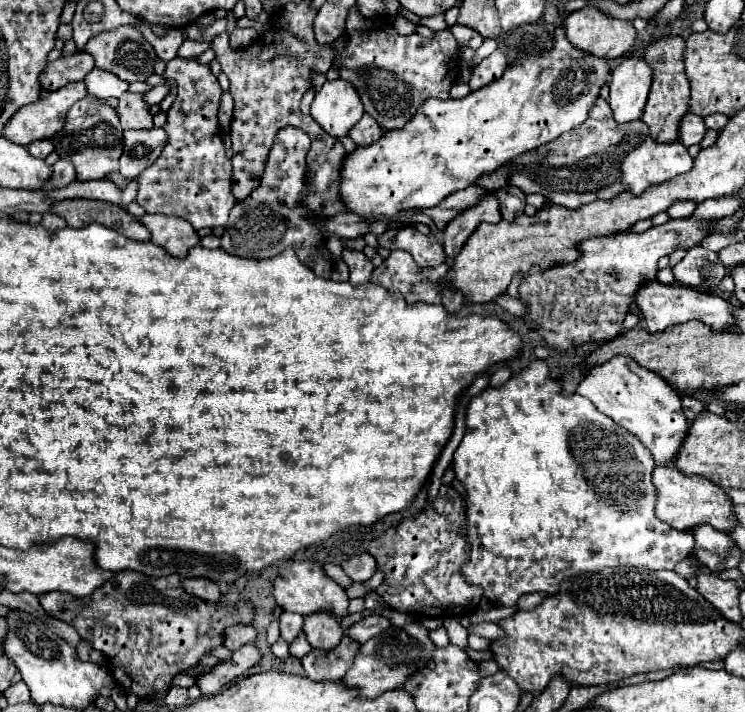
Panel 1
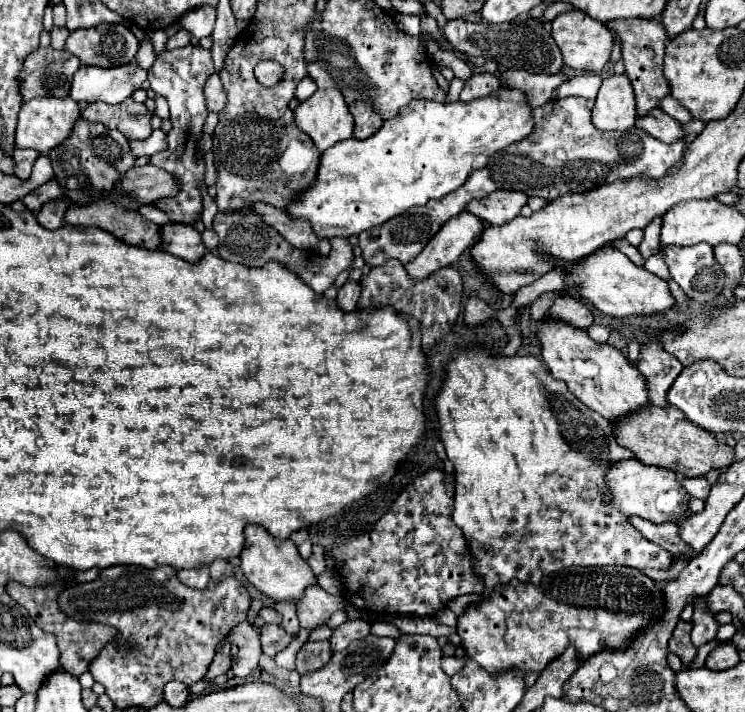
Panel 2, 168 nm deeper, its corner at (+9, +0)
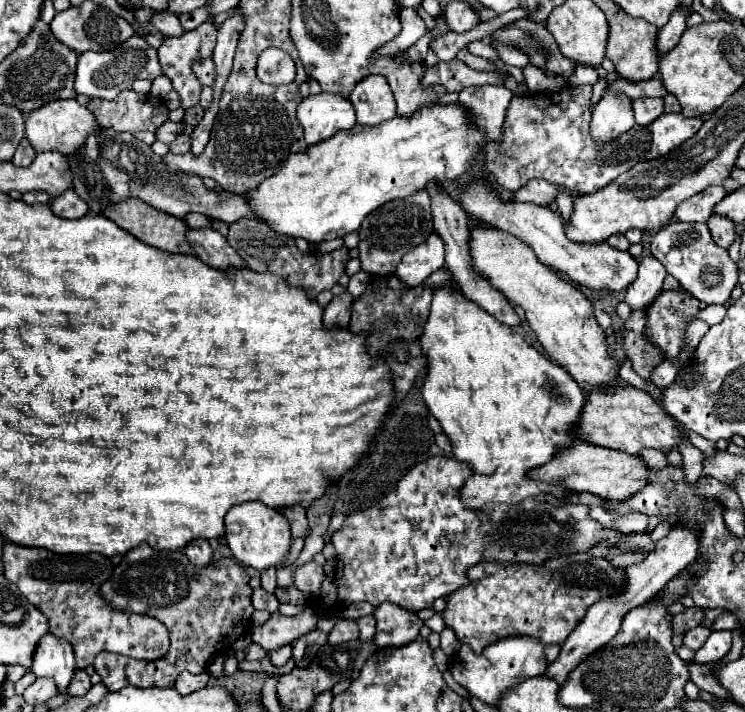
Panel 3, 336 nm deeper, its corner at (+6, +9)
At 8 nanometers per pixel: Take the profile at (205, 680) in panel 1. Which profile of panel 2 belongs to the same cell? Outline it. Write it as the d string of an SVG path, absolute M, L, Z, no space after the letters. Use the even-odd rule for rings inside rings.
M247 620L241 622L231 634L237 634L237 646L239 654L233 656L233 666L231 670L239 678L247 678L257 670L257 662L261 658L261 642L259 642L259 632L255 626L251 626Z

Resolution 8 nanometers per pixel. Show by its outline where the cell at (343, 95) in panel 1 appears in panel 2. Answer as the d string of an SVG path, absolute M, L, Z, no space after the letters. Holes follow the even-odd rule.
M317 90L293 110L293 118L321 152L353 136L353 116L339 90Z

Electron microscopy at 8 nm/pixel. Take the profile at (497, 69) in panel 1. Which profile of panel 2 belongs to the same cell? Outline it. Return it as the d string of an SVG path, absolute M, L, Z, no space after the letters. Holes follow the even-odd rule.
M479 70L465 82L465 88L463 88L459 100L469 102L475 98L483 98L483 96L495 96L499 92L499 88L501 88L501 84L493 74Z

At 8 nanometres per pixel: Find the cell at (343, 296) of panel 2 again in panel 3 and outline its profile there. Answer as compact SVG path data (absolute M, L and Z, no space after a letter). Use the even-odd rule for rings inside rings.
M344 291L342 295L336 295L324 309L324 323L346 327L350 321L352 303L354 303L354 297L348 291Z

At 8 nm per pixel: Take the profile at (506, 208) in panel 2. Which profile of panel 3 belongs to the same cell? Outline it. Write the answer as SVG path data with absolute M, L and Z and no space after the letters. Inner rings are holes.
M528 181L524 187L520 187L510 201L512 203L536 203L536 205L548 205L550 201L554 201L554 197L558 193L562 193L564 189L558 189L556 185L548 185L546 181Z

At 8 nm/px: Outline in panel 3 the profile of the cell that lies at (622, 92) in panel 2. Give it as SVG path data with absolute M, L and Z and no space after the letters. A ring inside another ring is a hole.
M608 89L592 109L590 133L598 143L606 143L608 139L616 139L620 133L632 129L634 123L632 99Z

